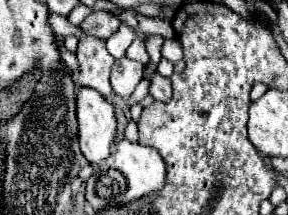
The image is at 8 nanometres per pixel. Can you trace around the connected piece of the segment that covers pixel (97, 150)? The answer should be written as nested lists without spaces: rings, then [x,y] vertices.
[[[81,87],[77,91],[77,119],[81,151],[89,163],[97,165],[111,155],[115,143],[115,109],[101,93]]]

